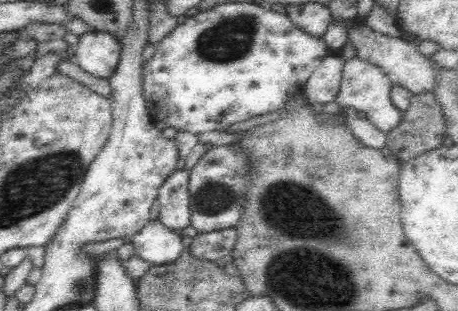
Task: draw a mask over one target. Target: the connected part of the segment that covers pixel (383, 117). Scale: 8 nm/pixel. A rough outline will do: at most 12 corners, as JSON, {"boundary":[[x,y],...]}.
{"boundary":[[359,56],[344,60],[335,103],[385,134],[401,119],[392,83]]}

